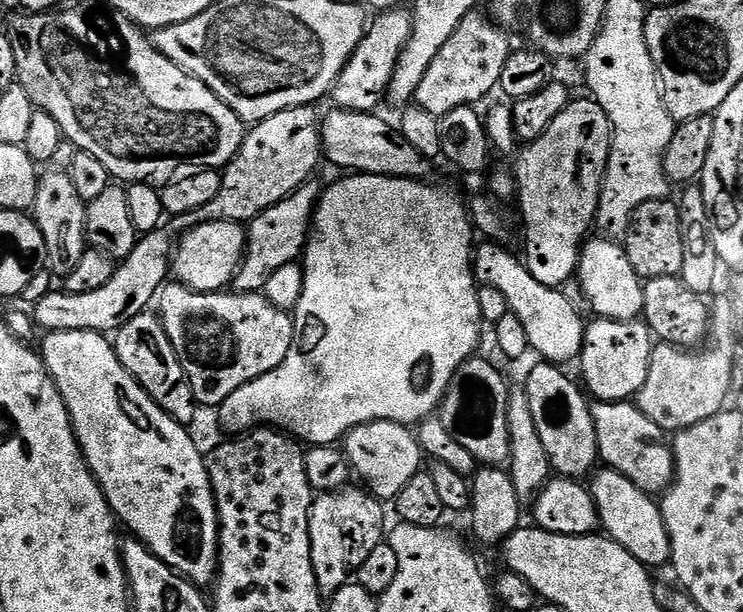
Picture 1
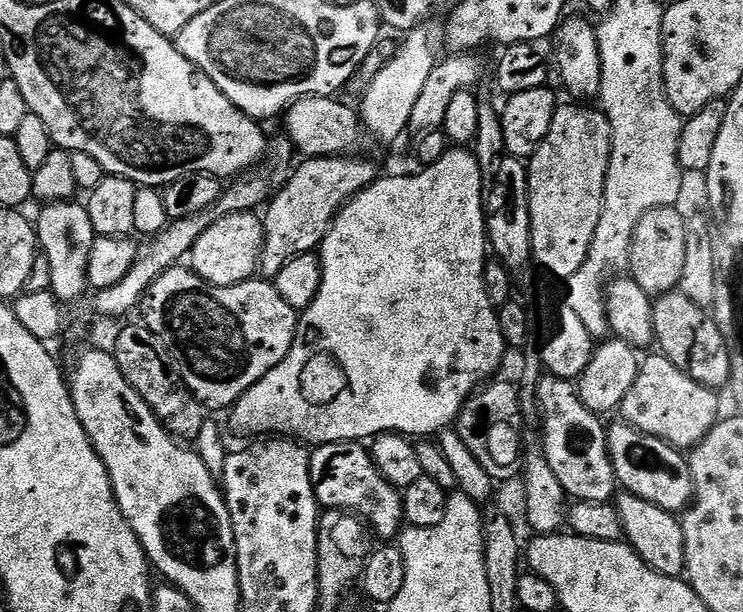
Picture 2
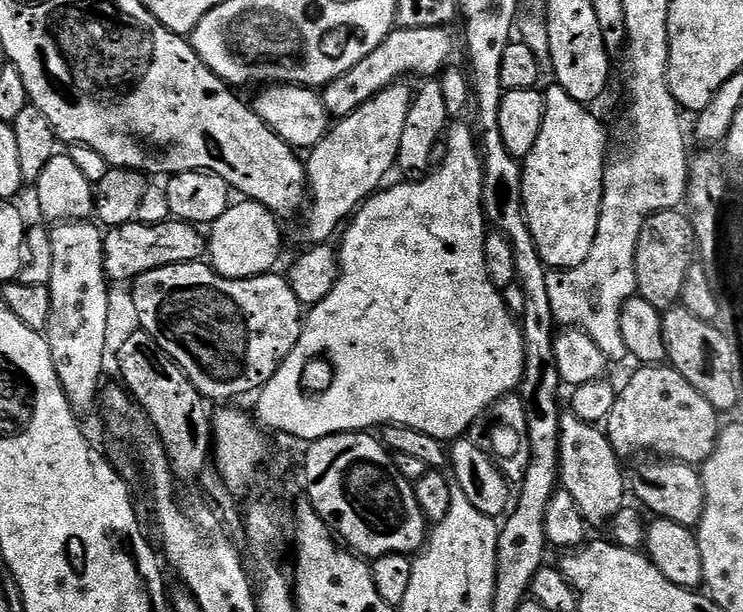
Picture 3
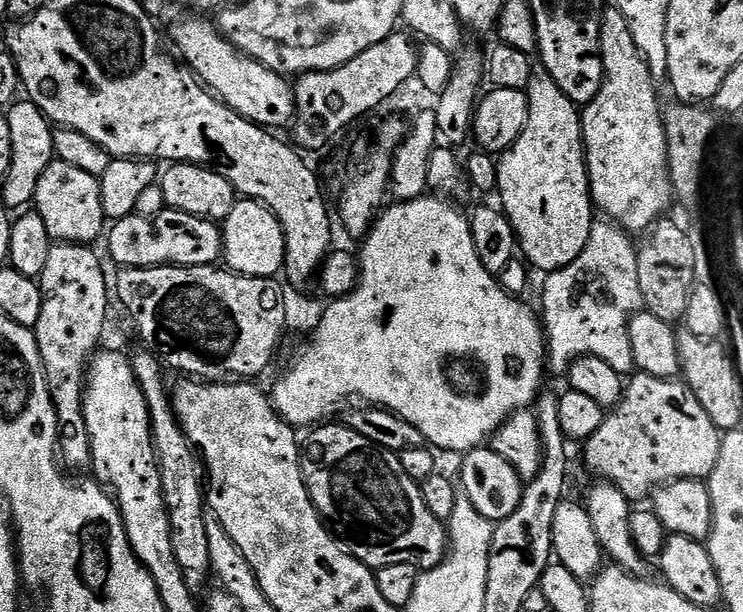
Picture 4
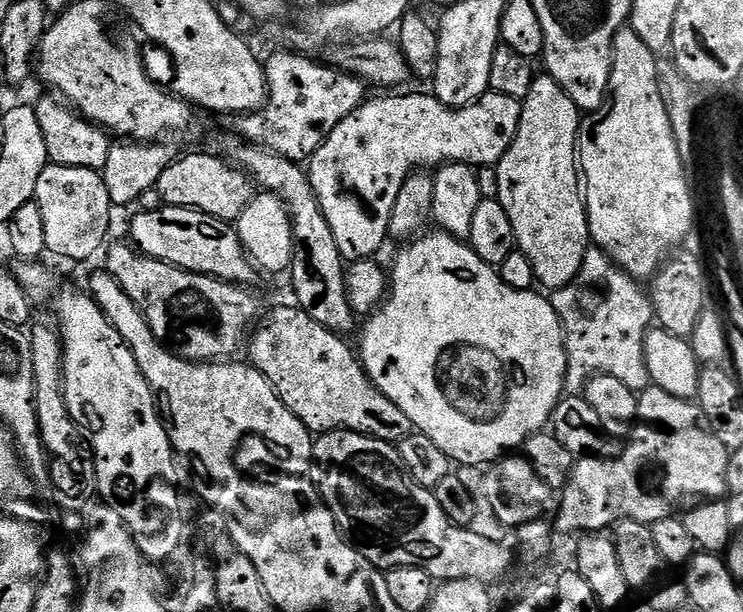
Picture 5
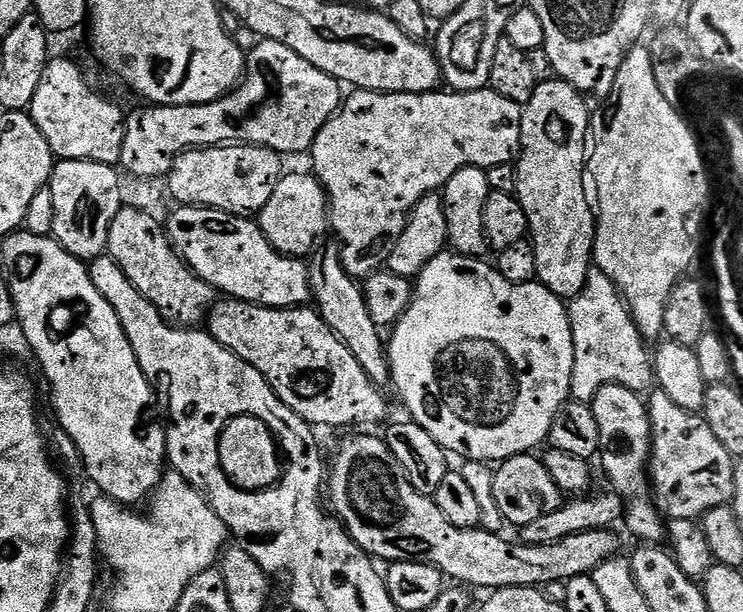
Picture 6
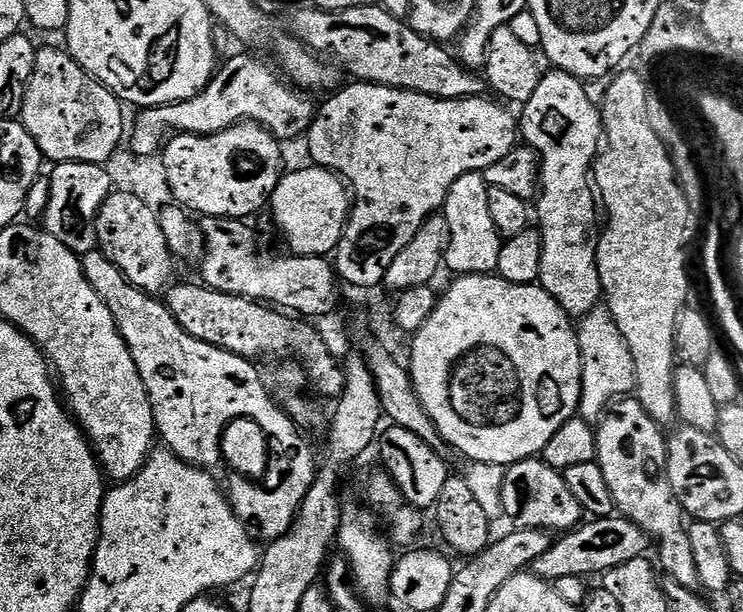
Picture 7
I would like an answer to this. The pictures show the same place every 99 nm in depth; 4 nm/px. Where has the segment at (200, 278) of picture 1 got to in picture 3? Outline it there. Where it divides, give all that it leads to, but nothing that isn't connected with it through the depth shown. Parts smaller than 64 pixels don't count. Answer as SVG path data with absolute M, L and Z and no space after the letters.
M247 198L239 202L241 204L229 203L226 214L210 225L210 235L206 240L207 259L213 270L228 280L269 275L280 256L281 221L272 215L269 208L258 202Z

